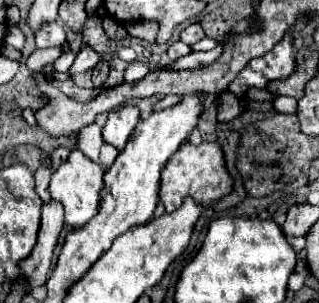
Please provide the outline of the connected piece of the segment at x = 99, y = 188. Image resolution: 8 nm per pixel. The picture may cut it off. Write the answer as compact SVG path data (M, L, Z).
M74 149L70 157L58 167L50 181L50 195L64 205L64 223L70 229L84 227L100 209L100 199L104 191L104 167L90 161L82 151Z

